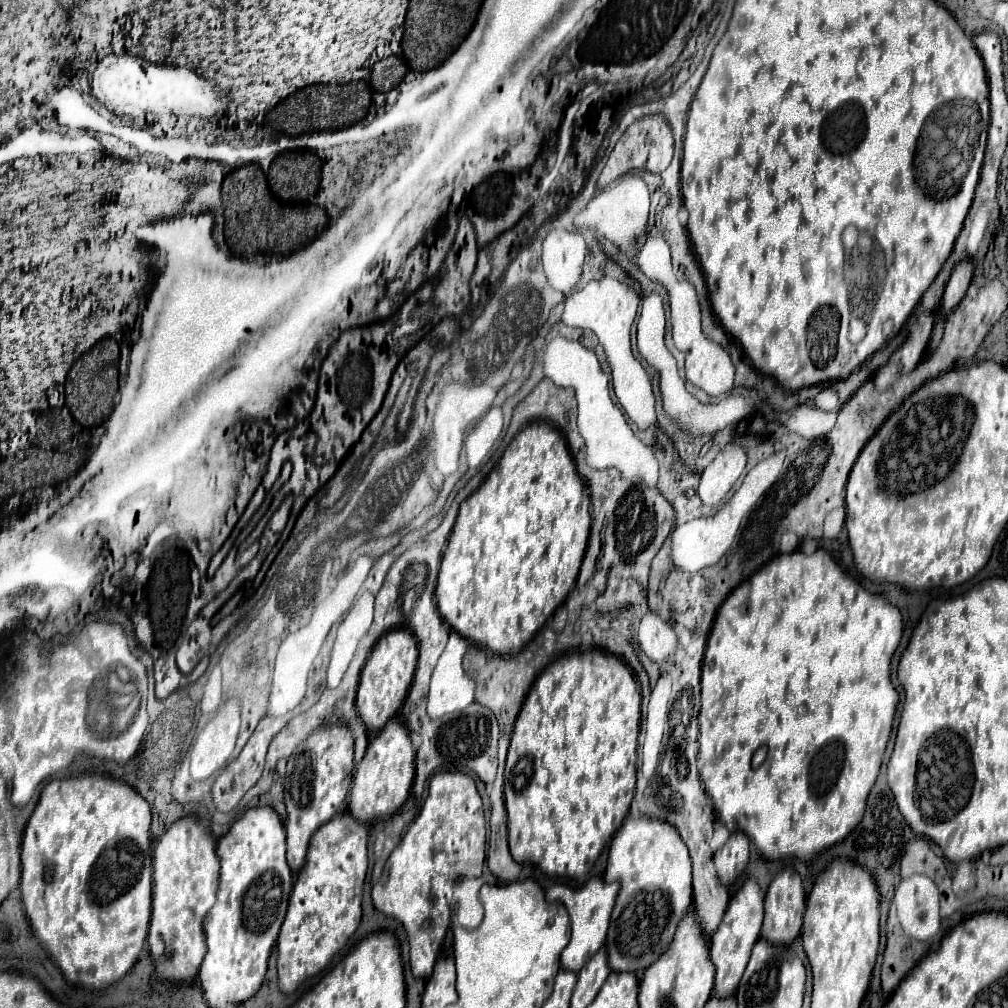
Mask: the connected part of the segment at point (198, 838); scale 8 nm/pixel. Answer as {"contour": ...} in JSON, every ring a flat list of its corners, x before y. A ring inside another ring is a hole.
{"contour":[[183,817,173,823,155,843,153,849,153,911,149,925,149,951,155,963,155,973,161,981,193,981,207,953,203,917,215,903,217,879,219,879,219,859,217,859,217,839,205,833,195,817]]}

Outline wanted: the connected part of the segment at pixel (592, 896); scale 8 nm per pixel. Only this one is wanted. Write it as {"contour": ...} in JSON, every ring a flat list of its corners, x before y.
{"contour":[[601,877,587,879,579,889,569,889,567,885,561,885,561,883,555,883,553,887,547,889,547,893,545,893,547,901,563,903,571,917,571,929,573,929,571,941,561,953,561,967,565,971,579,973,583,969,583,965,603,947,607,927,609,927,609,917,611,917,615,897,617,897,617,889,619,889,619,883,605,883]]}

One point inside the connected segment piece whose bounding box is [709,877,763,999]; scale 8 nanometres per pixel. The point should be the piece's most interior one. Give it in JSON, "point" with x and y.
{"point":[731,946]}

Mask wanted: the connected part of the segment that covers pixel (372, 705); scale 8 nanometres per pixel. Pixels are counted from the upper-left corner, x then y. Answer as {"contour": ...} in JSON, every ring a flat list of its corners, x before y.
{"contour":[[389,631,373,647,361,671,357,691,357,713,369,733,381,731,387,725,387,721,391,721,397,715,411,687,415,665,417,665,417,641,409,631]]}

